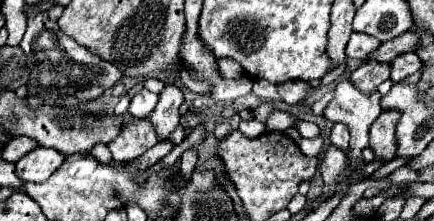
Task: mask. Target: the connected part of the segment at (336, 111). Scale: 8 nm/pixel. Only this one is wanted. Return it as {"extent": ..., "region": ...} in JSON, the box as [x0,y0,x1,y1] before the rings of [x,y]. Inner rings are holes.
{"extent":[322,78,380,168],"region":[[[344,78],[336,84],[334,98],[324,108],[322,116],[326,116],[332,122],[342,122],[350,130],[350,154],[348,162],[352,168],[362,160],[362,148],[368,146],[368,130],[372,122],[380,116],[380,92],[364,94],[358,86],[350,82],[350,78]]]}

